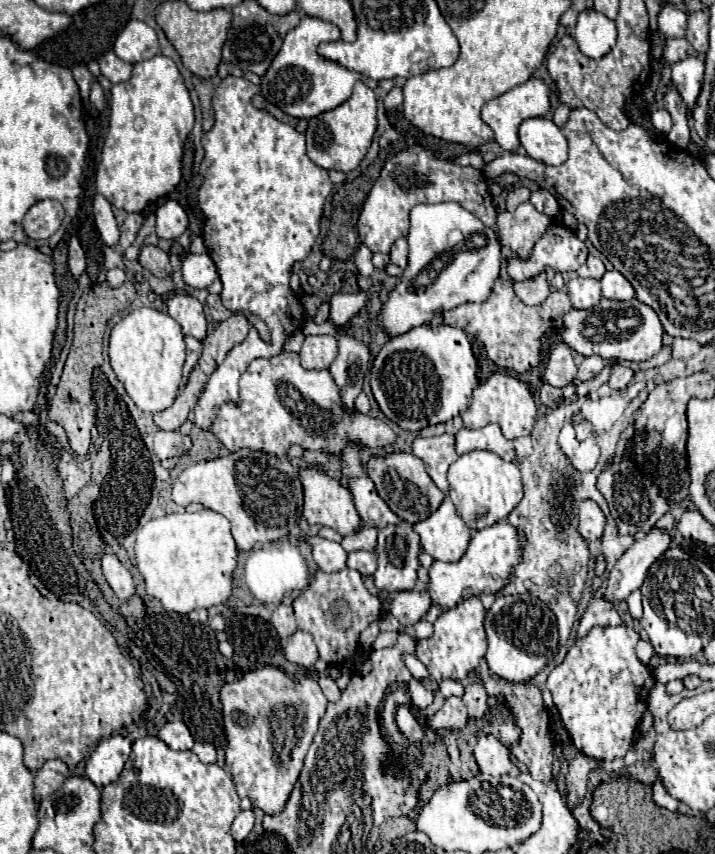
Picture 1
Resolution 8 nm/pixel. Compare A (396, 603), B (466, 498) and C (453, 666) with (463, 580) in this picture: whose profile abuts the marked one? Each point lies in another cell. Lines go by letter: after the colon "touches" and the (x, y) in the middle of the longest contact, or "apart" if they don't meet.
A: touches (428, 594)
B: touches (489, 525)
C: touches (459, 601)

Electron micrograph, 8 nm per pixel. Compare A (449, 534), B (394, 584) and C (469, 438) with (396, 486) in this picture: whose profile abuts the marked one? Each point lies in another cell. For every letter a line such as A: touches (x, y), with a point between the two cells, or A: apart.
A: touches (431, 514)
B: touches (407, 521)
C: apart

